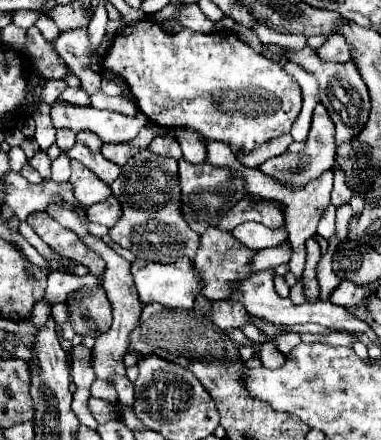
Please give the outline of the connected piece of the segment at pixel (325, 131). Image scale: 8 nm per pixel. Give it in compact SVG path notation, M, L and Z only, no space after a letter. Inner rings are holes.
M317 105L315 113L313 113L313 125L311 125L305 149L301 153L286 152L275 156L273 159L265 161L263 165L259 165L259 171L263 171L265 175L277 179L279 183L285 183L285 185L291 185L291 187L303 187L309 181L317 179L323 171L333 167L335 147L337 147L335 145L335 125L333 125L331 117L327 115L327 109L323 105Z

